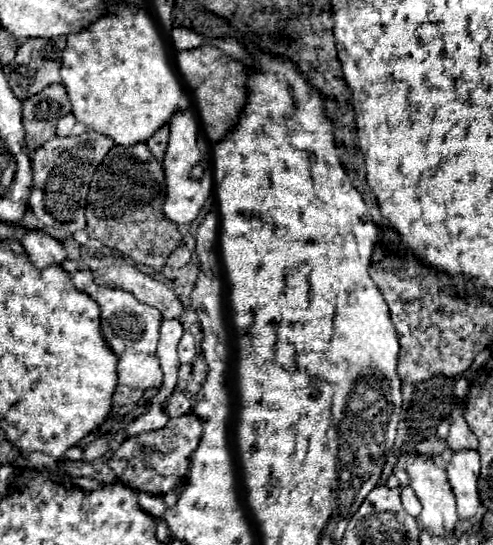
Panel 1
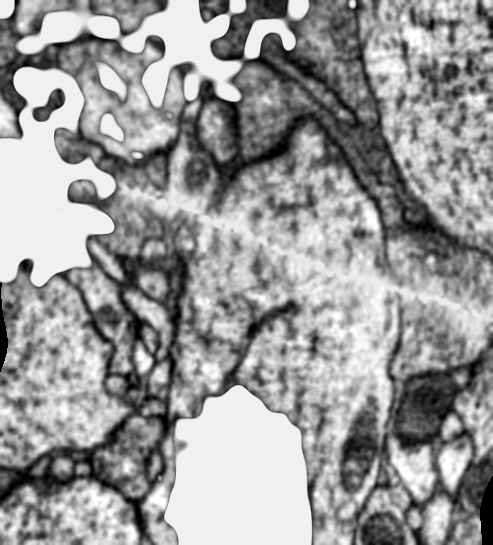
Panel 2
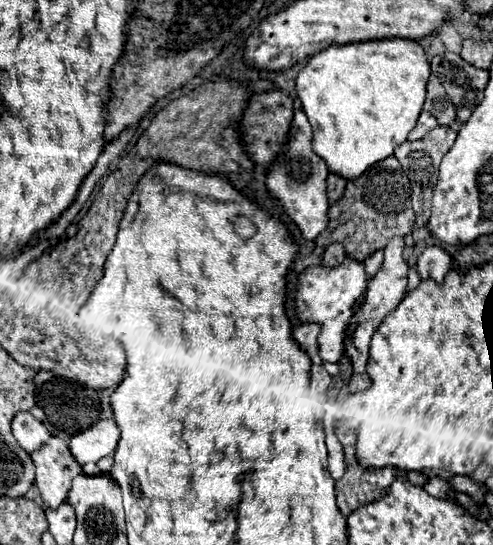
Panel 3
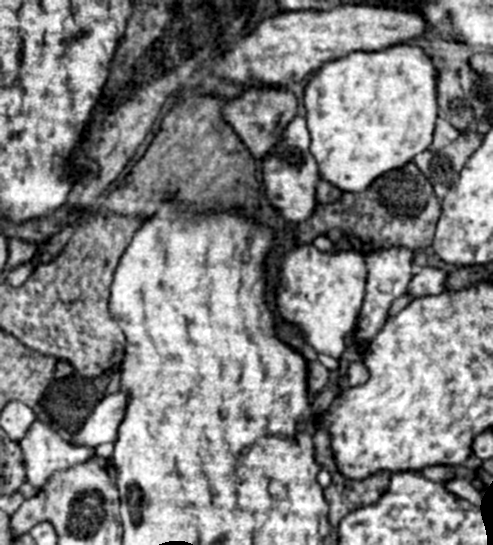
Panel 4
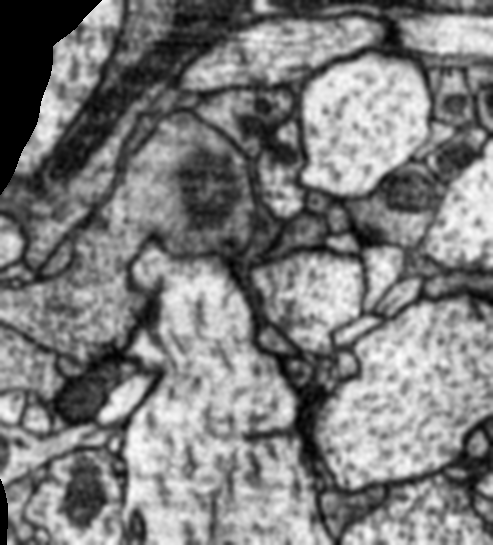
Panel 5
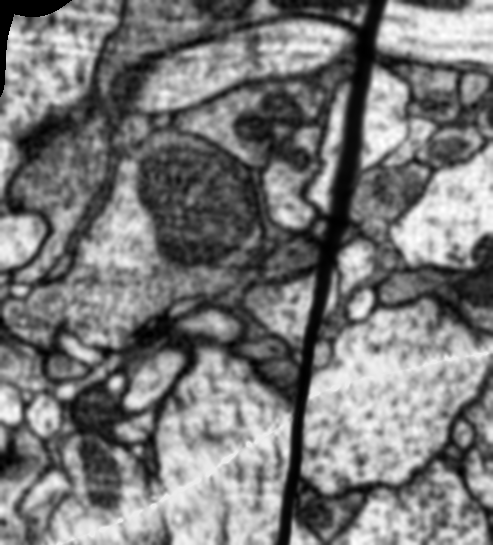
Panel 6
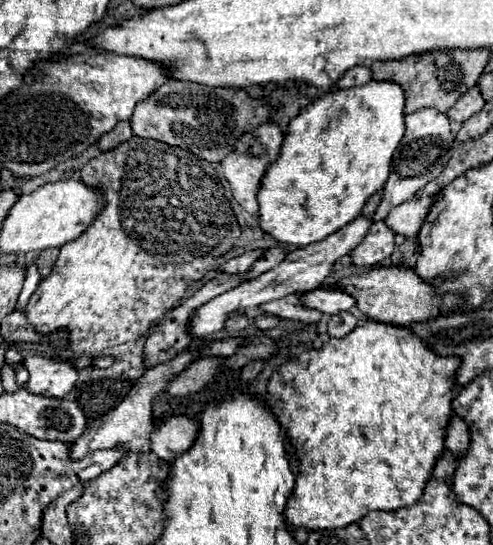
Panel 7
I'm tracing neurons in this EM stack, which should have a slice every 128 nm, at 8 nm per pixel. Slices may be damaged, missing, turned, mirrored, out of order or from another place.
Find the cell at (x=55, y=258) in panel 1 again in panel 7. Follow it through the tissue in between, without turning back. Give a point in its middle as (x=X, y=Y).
(x=330, y=302)

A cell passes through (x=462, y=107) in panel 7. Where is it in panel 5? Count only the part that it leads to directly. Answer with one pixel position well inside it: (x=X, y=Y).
(x=478, y=76)

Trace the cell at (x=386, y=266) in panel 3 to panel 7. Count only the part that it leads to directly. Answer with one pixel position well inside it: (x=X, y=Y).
(x=378, y=246)

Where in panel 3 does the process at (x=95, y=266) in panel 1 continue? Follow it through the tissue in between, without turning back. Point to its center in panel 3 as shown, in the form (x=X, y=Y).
(x=307, y=335)

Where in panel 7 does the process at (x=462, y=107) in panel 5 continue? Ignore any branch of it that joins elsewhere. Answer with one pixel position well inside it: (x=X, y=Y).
(x=432, y=80)

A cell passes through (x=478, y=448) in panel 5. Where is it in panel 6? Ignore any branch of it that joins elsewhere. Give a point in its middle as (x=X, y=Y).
(x=464, y=434)

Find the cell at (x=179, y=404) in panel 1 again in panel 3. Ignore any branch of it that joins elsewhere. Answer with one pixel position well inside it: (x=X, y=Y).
(x=320, y=379)

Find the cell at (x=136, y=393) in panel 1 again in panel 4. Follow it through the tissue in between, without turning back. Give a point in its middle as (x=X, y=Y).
(x=359, y=375)

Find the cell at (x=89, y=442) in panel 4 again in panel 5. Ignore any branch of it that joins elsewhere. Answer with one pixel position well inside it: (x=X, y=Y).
(x=123, y=401)

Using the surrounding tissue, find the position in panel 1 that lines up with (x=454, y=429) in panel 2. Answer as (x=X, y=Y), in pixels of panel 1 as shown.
(x=458, y=426)

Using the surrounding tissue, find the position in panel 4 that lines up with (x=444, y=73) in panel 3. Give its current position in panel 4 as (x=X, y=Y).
(x=460, y=75)

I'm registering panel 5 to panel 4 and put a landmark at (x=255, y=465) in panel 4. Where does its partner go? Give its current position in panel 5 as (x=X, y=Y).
(x=255, y=465)

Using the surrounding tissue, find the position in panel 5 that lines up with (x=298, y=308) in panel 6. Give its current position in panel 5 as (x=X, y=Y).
(x=280, y=300)

